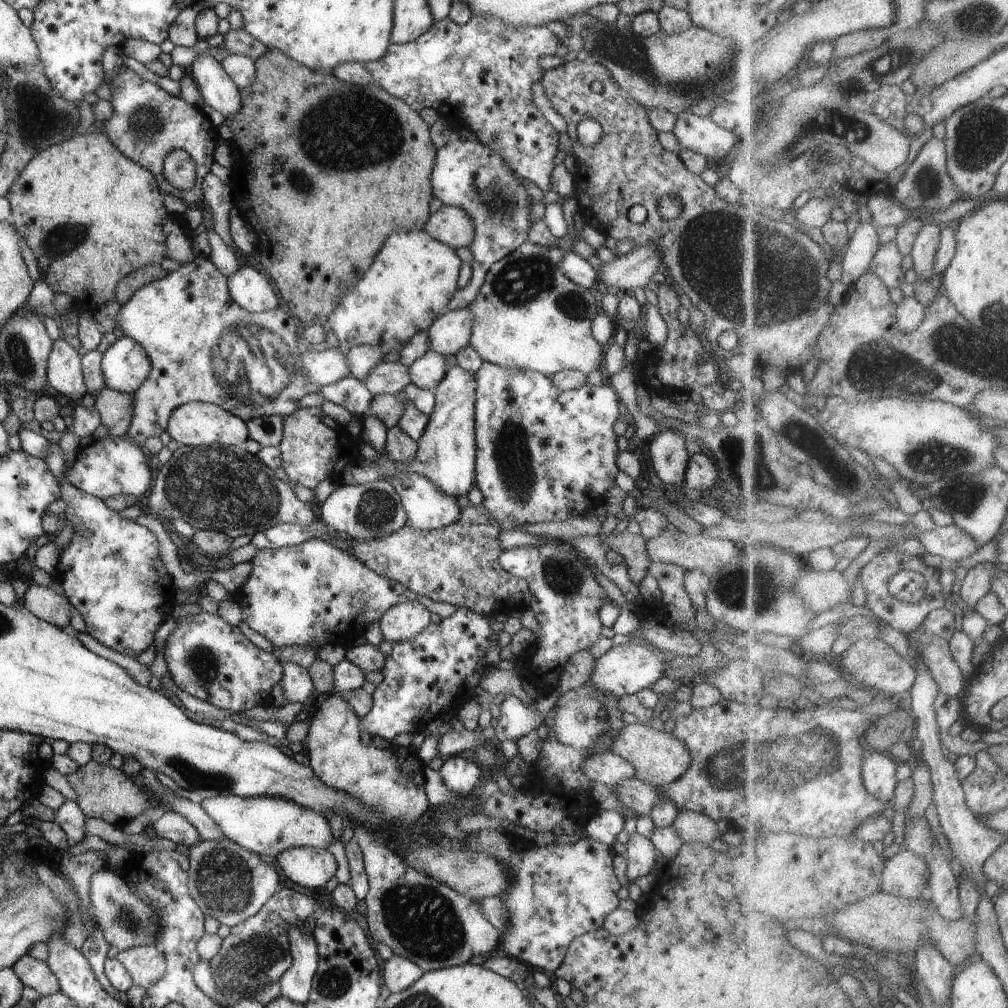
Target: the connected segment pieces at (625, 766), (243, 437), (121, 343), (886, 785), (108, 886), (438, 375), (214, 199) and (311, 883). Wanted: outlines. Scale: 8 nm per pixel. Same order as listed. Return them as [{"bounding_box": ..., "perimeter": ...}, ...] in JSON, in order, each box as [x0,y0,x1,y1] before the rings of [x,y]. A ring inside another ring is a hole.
[{"bounding_box":[581,750,635,788],"perimeter":[[[610,750],[586,757],[581,769],[590,781],[614,788],[619,782],[635,777],[634,765]]]},{"bounding_box":[166,401,249,447],"perimeter":[[[192,401],[175,408],[171,412],[166,431],[178,444],[189,447],[243,447],[244,442],[249,439],[247,424],[241,418],[221,406],[200,401]]]},{"bounding_box":[101,336,151,393],"perimeter":[[[123,336],[103,352],[101,367],[106,387],[135,393],[150,374],[151,360],[139,342]]]},{"bounding_box":[865,746,898,802],"perimeter":[[[869,746],[865,747],[865,783],[874,793],[886,802],[894,802],[896,786],[898,786],[898,763],[892,760],[886,752],[881,753]]]},{"bounding_box":[90,868,158,952],"perimeter":[[[102,868],[90,878],[90,900],[94,914],[113,952],[155,944],[158,921],[153,908],[143,903],[116,872]]]},{"bounding_box":[409,350,447,390],"perimeter":[[[430,350],[409,365],[409,377],[417,387],[434,390],[442,382],[447,370],[445,356]]]},{"bounding_box":[202,173,236,252],"perimeter":[[[209,173],[202,180],[202,192],[205,206],[213,212],[214,230],[224,240],[224,244],[228,244],[230,252],[236,252],[236,246],[229,234],[229,214],[234,207],[230,186],[224,185],[218,176]]]},{"bounding_box":[275,847,336,888],"perimeter":[[[294,847],[275,857],[282,872],[304,888],[322,888],[336,874],[336,859],[328,849]]]}]

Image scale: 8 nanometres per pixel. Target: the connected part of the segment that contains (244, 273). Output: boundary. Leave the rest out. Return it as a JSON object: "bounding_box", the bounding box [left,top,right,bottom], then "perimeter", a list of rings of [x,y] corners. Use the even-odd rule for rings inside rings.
{"bounding_box":[227,266,282,313],"perimeter":[[[252,266],[239,267],[227,278],[227,286],[232,300],[248,313],[264,313],[282,306],[267,277]]]}

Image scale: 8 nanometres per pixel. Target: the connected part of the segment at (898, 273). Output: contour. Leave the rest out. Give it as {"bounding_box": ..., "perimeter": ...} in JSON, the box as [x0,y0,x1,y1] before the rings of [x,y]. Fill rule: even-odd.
{"bounding_box":[870,240,906,289],"perimeter":[[[897,240],[884,243],[872,261],[870,271],[881,276],[891,289],[901,289],[906,284],[906,270],[902,266],[904,256]]]}

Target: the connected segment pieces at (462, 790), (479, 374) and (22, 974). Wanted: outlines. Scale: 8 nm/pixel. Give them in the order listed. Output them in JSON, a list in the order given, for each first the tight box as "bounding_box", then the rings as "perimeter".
[{"bounding_box":[439,755,484,799],"perimeter":[[[465,755],[449,756],[439,770],[444,779],[444,784],[451,791],[462,794],[463,797],[461,798],[465,799],[470,794],[475,793],[484,781],[478,763]]]},{"bounding_box":[474,362,620,531],"perimeter":[[[483,362],[482,366],[476,371],[475,379],[477,382],[476,402],[475,402],[475,479],[474,486],[478,486],[482,492],[483,508],[489,516],[499,523],[502,531],[518,531],[525,525],[532,523],[547,523],[550,521],[569,521],[571,518],[582,518],[590,510],[594,510],[597,505],[602,503],[602,494],[606,494],[615,485],[615,478],[620,468],[616,463],[618,456],[617,436],[614,433],[614,422],[620,415],[620,401],[616,391],[608,386],[606,382],[602,386],[588,385],[587,383],[580,388],[562,391],[557,389],[550,378],[542,373],[522,370],[507,369],[494,363]]]},{"bounding_box":[11,953,60,997],"perimeter":[[[30,953],[23,954],[11,966],[24,986],[37,990],[43,997],[60,992],[59,982],[46,961],[38,960]]]}]

